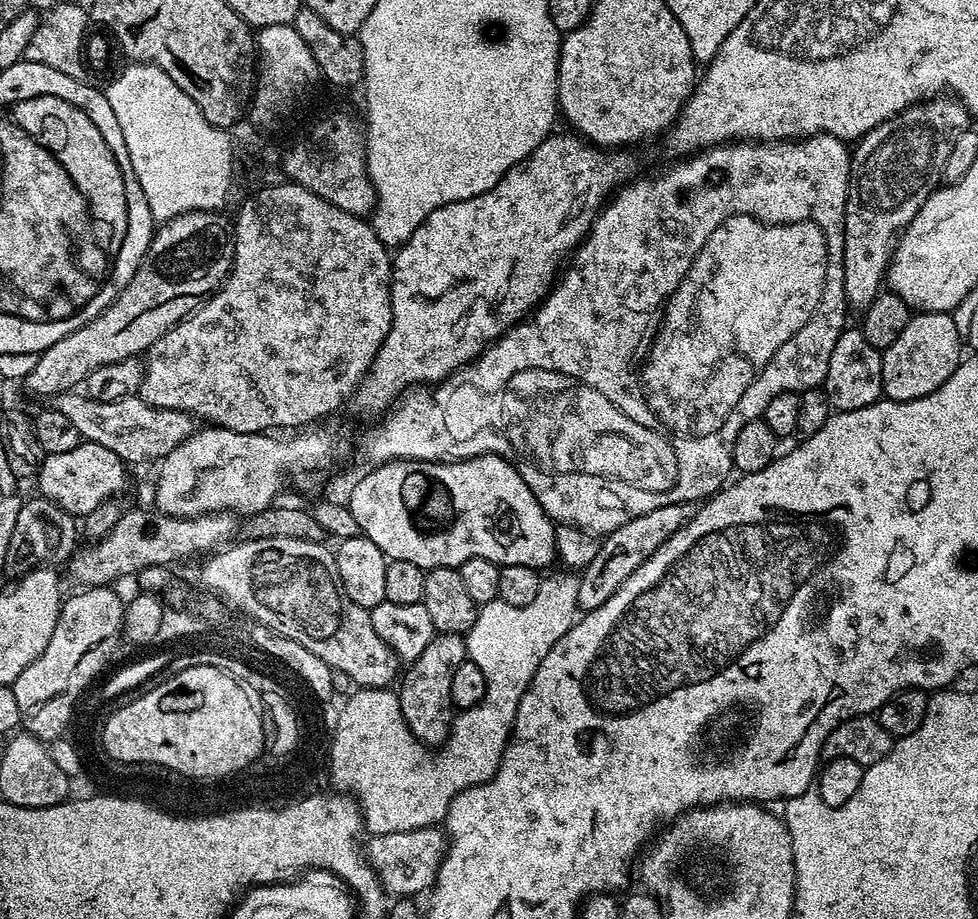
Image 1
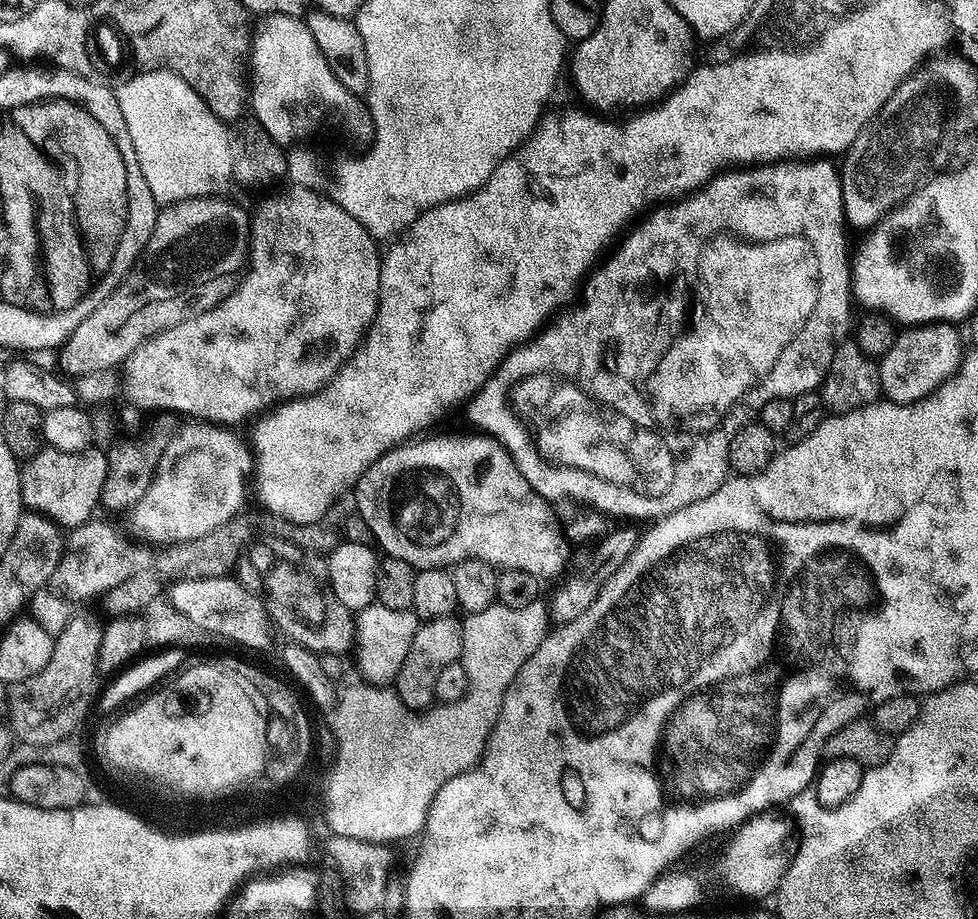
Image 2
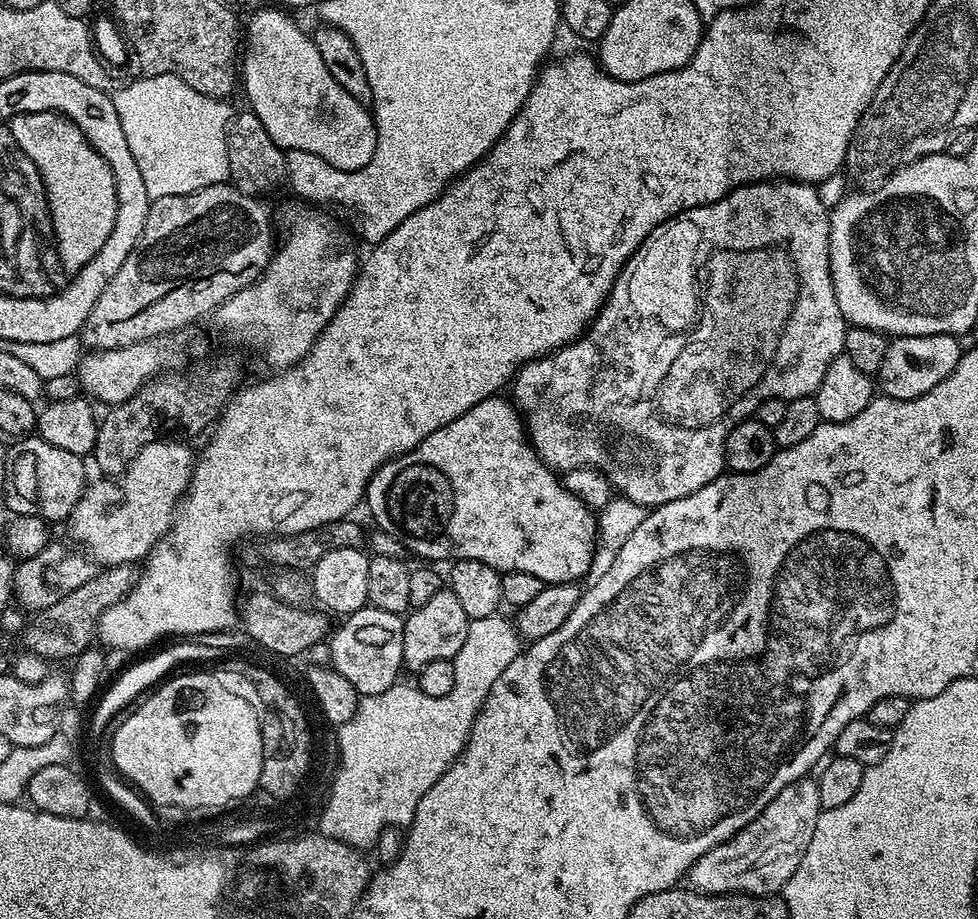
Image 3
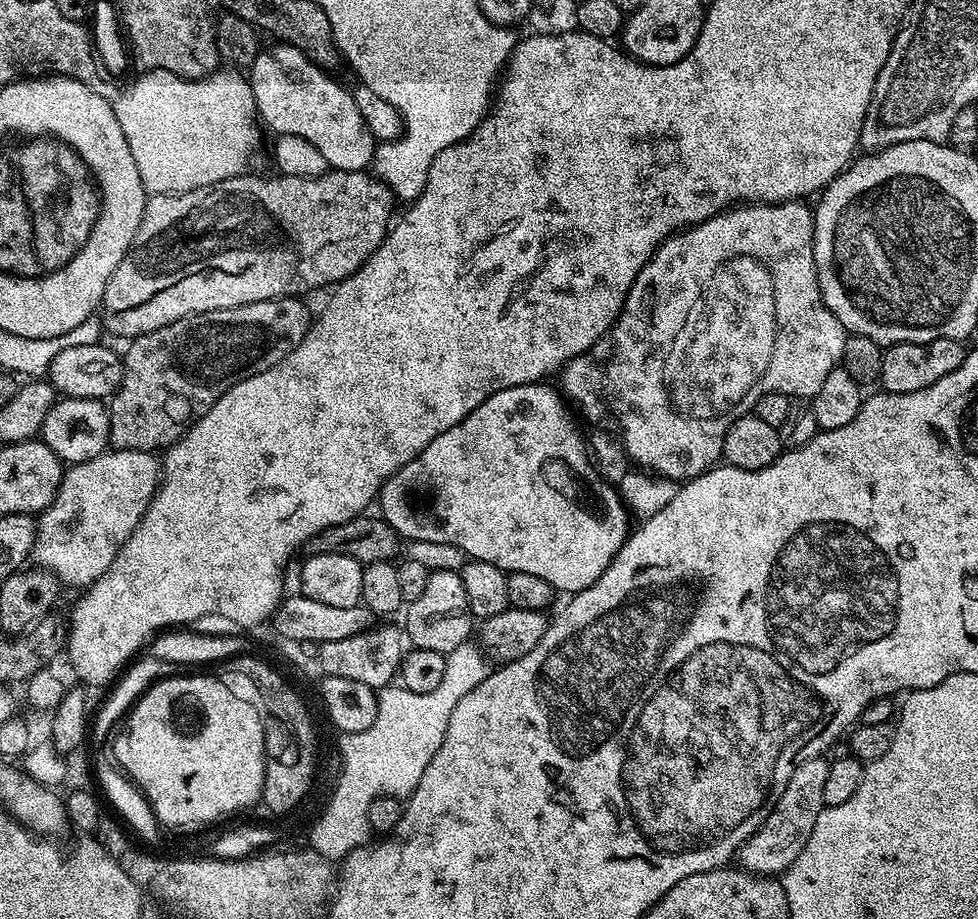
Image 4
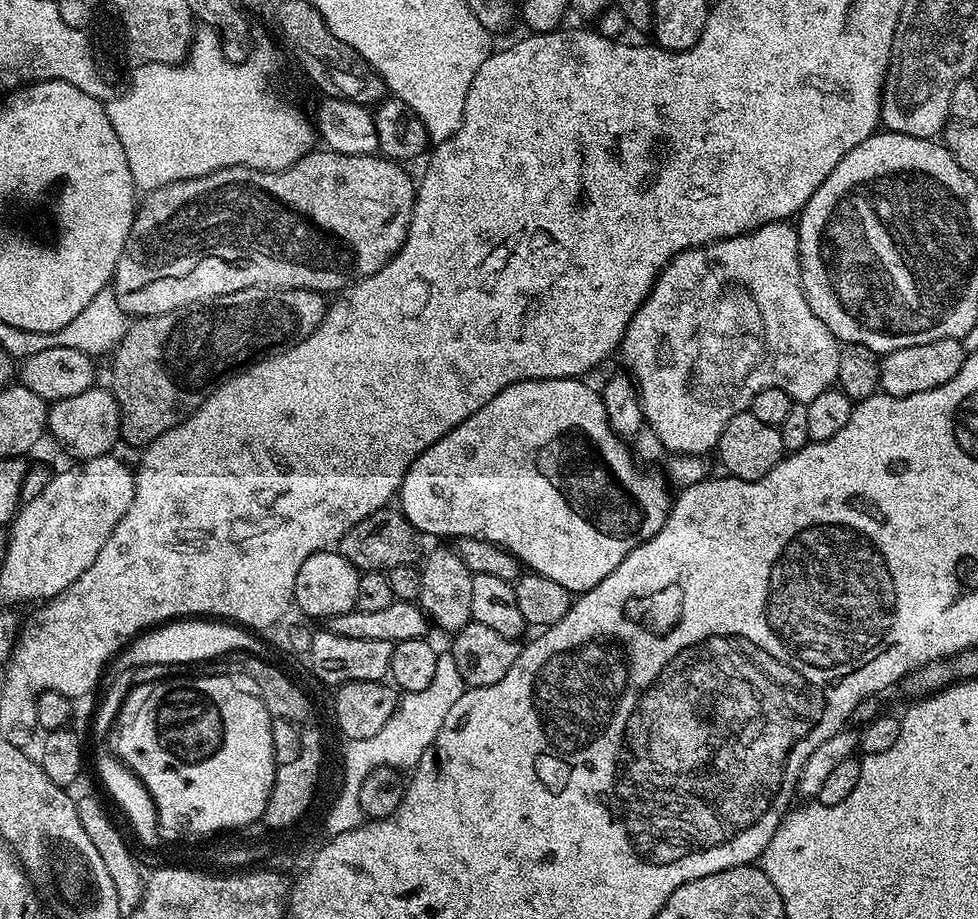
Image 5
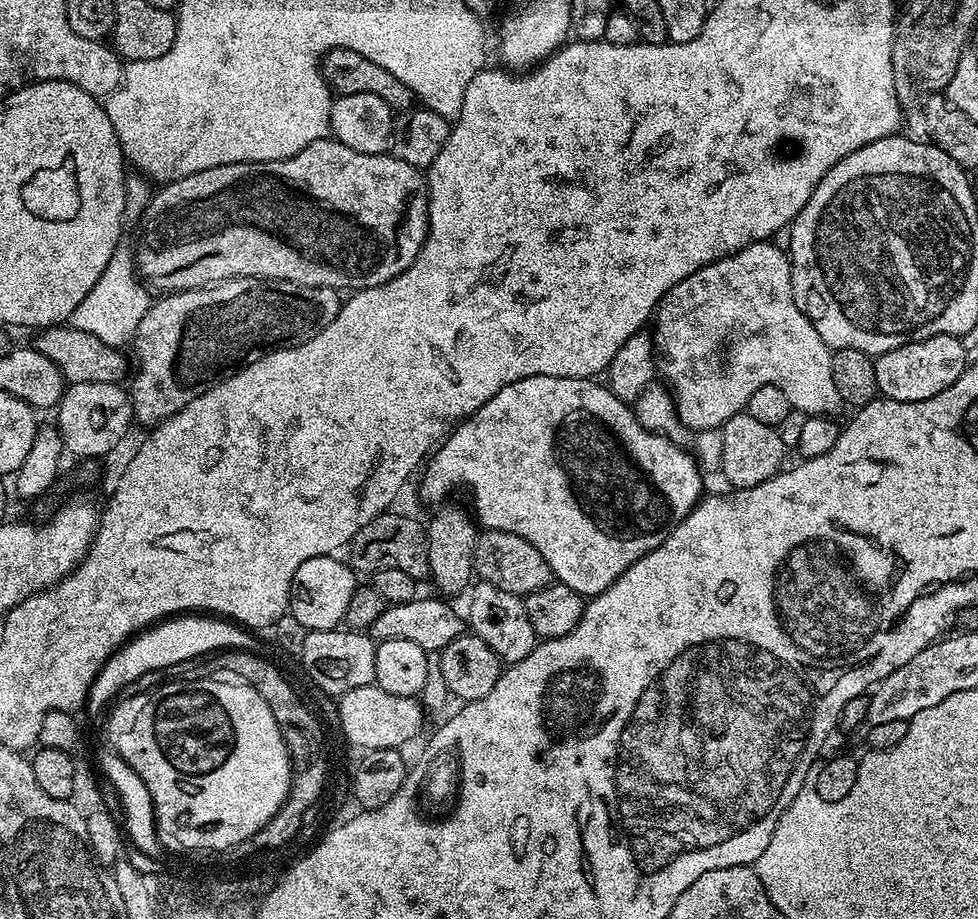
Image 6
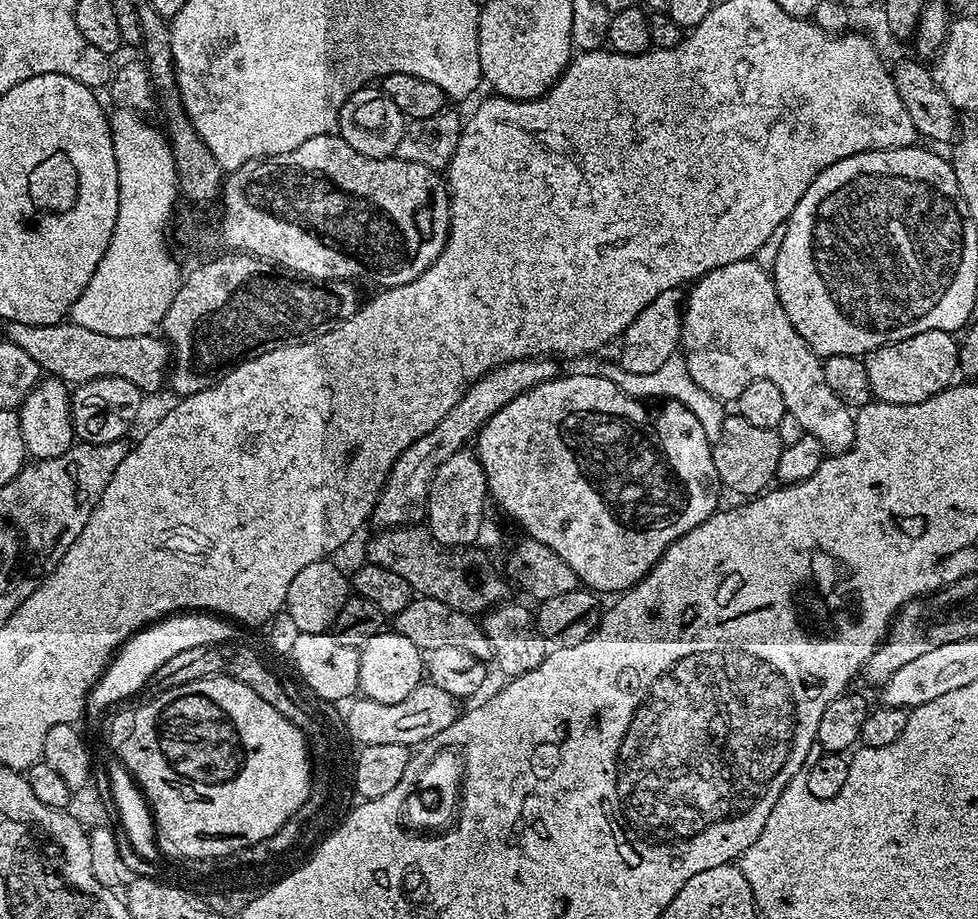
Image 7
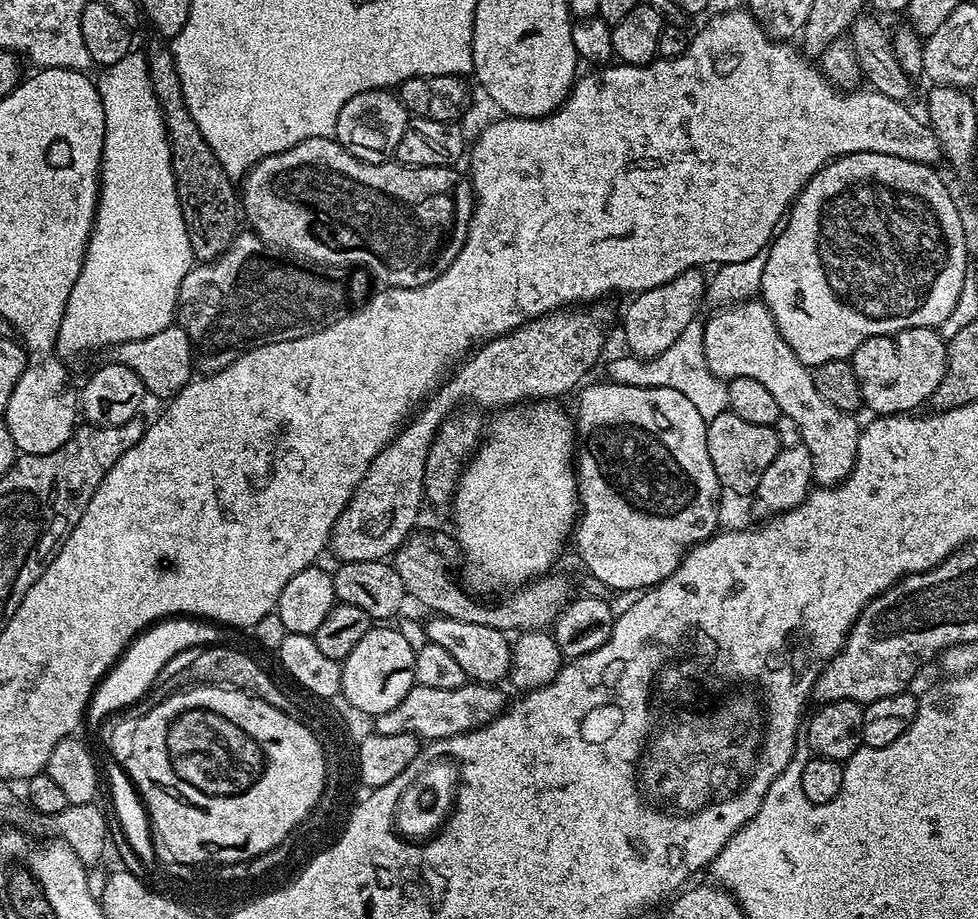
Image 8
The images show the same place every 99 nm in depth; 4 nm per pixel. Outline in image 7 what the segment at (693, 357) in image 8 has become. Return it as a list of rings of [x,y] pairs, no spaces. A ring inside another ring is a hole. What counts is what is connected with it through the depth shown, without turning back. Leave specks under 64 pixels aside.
[[[675,354],[667,358],[666,362],[652,374],[627,373],[626,370],[620,368],[619,363],[612,361],[611,364],[608,360],[601,362],[598,372],[599,375],[614,382],[627,396],[632,396],[635,400],[680,404],[686,410],[690,410],[690,414],[694,414],[694,418],[698,418],[698,422],[702,422],[702,430],[706,430],[709,434],[715,434],[722,430],[722,422],[726,415],[725,401],[706,394],[706,390],[702,390],[702,386],[698,386],[698,382],[694,382],[694,378],[690,378],[690,370],[686,366],[683,355]]]

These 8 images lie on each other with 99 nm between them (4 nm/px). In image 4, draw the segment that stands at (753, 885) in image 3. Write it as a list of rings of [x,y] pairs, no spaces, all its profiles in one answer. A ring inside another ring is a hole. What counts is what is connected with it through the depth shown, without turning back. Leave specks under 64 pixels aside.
[[[818,755],[807,759],[806,762],[796,764],[786,789],[779,796],[778,802],[764,820],[764,824],[749,836],[737,851],[739,865],[745,871],[756,875],[782,874],[801,852],[814,822],[817,821],[818,814],[826,806],[825,782],[829,774],[830,762],[825,758],[823,755]]]

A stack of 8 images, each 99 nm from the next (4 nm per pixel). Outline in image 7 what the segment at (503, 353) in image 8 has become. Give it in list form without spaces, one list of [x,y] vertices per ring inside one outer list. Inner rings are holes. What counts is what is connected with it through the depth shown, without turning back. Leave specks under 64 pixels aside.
[[[533,358],[531,360],[509,360],[507,364],[498,366],[492,372],[487,372],[485,376],[475,380],[466,391],[463,398],[452,407],[450,414],[430,430],[430,434],[422,434],[418,442],[414,442],[394,462],[394,466],[388,475],[388,481],[384,484],[384,489],[380,491],[380,496],[376,500],[376,505],[370,517],[371,523],[376,523],[377,529],[398,528],[401,526],[412,526],[425,519],[428,510],[428,490],[430,482],[434,478],[434,470],[450,454],[461,451],[464,444],[473,439],[479,433],[486,421],[506,402],[518,398],[526,390],[538,386],[547,380],[555,380],[558,375],[556,369],[557,361],[552,358]]]

